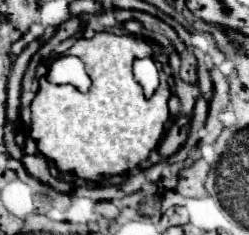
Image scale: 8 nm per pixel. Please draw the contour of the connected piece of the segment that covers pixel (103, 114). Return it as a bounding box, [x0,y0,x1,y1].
[30,31,170,181]

